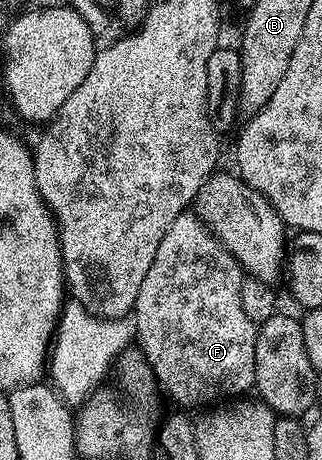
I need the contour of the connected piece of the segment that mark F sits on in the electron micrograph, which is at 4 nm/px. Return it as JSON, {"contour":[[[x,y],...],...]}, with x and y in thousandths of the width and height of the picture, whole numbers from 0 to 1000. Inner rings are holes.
{"contour":[[[571,463],[553,467],[512,498],[512,515],[500,515],[500,533],[488,533],[488,552],[475,559],[475,576],[463,576],[463,593],[450,593],[450,611],[438,611],[438,628],[425,628],[425,654],[413,670],[413,720],[425,730],[429,761],[444,765],[444,776],[469,798],[481,815],[484,835],[497,843],[519,848],[519,859],[543,876],[581,885],[596,876],[618,885],[627,876],[665,878],[671,872],[702,870],[708,863],[742,863],[752,850],[776,852],[792,839],[792,724],[795,704],[761,689],[761,672],[748,672],[748,611],[761,602],[761,591],[745,580],[742,570],[689,537],[680,522],[655,509],[643,491],[621,480],[615,467],[602,463]]]}

